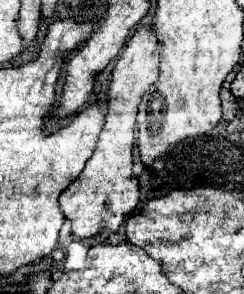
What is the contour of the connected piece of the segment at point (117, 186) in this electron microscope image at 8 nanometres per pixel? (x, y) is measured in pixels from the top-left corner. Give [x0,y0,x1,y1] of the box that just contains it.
[59,27,159,239]

